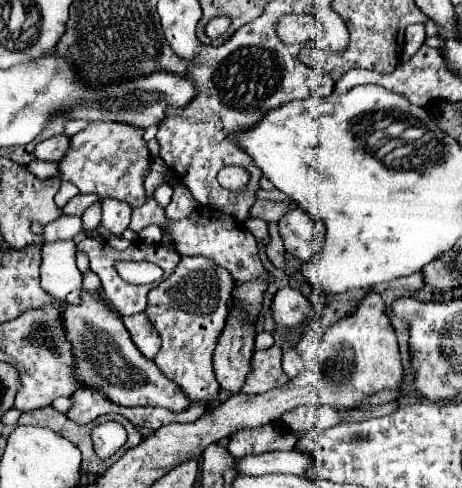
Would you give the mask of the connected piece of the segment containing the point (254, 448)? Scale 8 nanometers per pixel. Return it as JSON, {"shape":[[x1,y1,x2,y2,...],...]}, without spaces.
{"shape":[[263,425,259,429,237,431,235,435,231,435,227,449,235,459,241,459,247,455,261,455,277,449,293,449,295,443,297,435,293,431,283,431,275,429,273,425]]}

